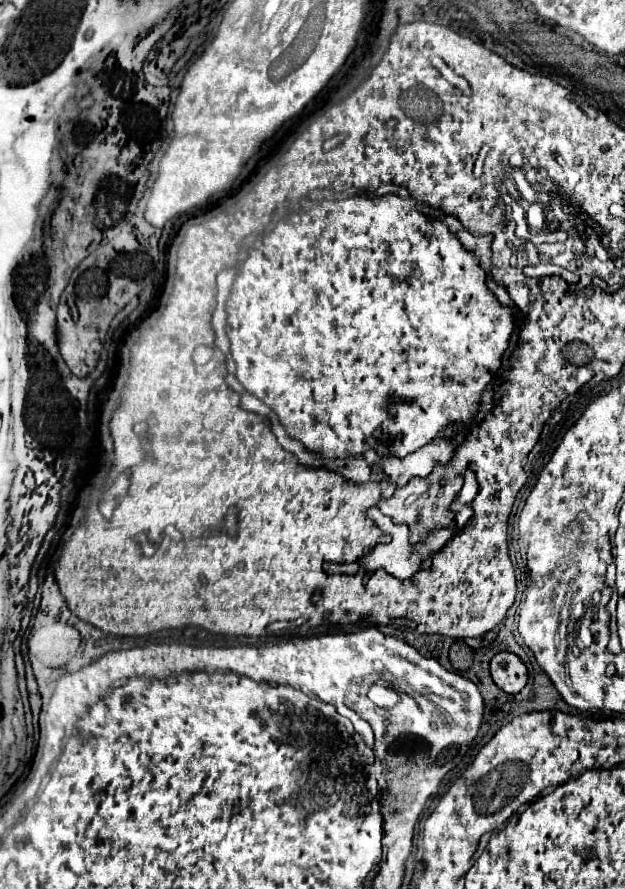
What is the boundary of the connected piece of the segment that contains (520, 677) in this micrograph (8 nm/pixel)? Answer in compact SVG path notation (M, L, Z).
M501 651L491 659L491 677L505 693L519 693L527 683L527 669L523 661L509 651Z

